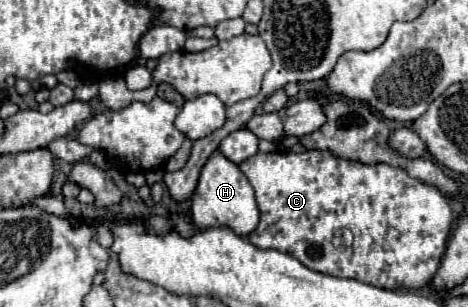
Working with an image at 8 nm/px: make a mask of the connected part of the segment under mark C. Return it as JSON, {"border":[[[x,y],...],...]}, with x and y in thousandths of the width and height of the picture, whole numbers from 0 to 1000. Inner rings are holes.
{"border":[[[679,485],[650,498],[551,492],[509,544],[530,577],[547,629],[556,726],[534,759],[530,785],[556,811],[594,811],[632,837],[671,883],[714,902],[756,902],[816,941],[897,941],[919,922],[944,850],[966,746],[966,681],[957,648],[927,603],[910,603],[876,577],[855,544],[833,544],[825,531],[782,537],[769,524],[714,511],[705,492]],[[718,746],[748,746],[756,759],[756,792],[731,818],[718,811],[709,798],[709,765]]]}

